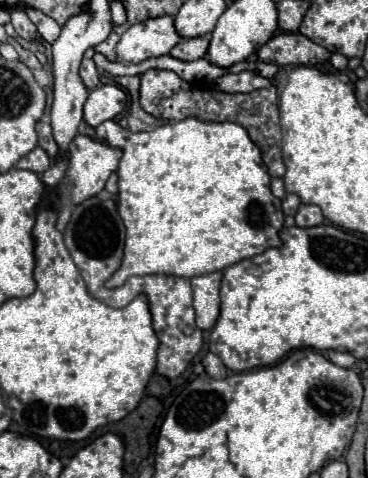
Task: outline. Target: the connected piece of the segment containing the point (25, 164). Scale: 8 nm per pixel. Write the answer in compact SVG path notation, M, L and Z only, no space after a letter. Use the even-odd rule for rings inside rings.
M35 148L31 150L27 156L23 156L19 162L17 162L17 168L23 168L23 170L31 170L31 172L37 172L37 174L43 174L47 168L51 166L49 162L49 156L43 148Z

